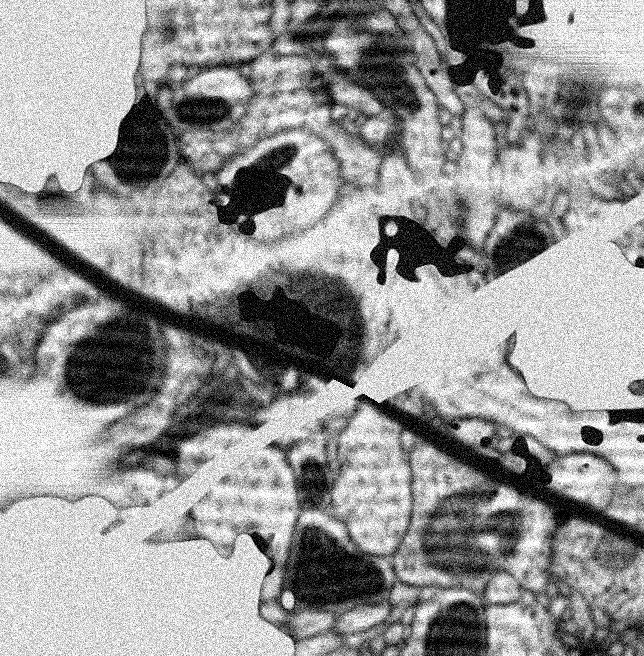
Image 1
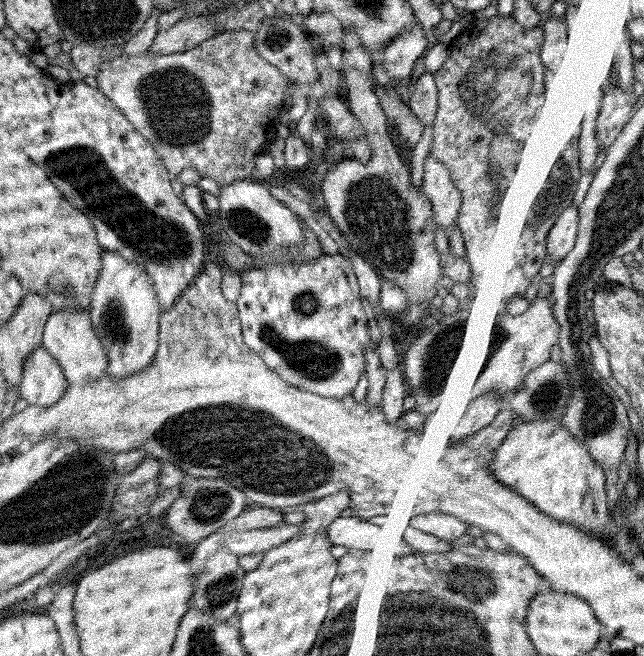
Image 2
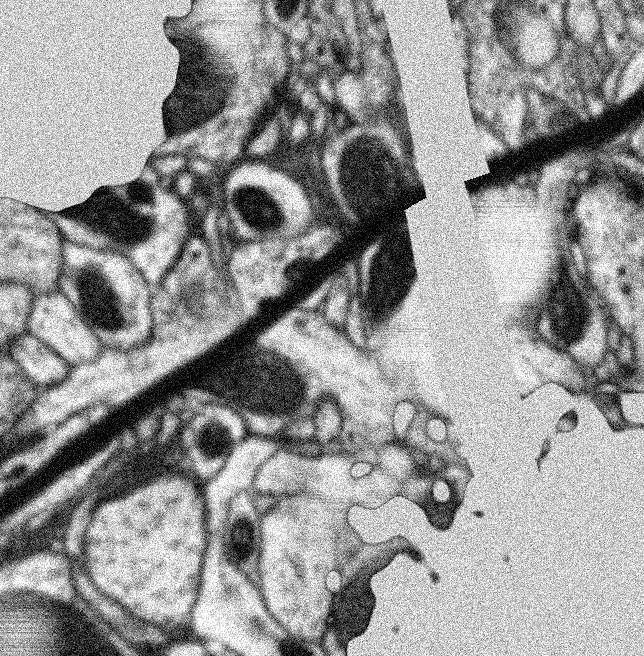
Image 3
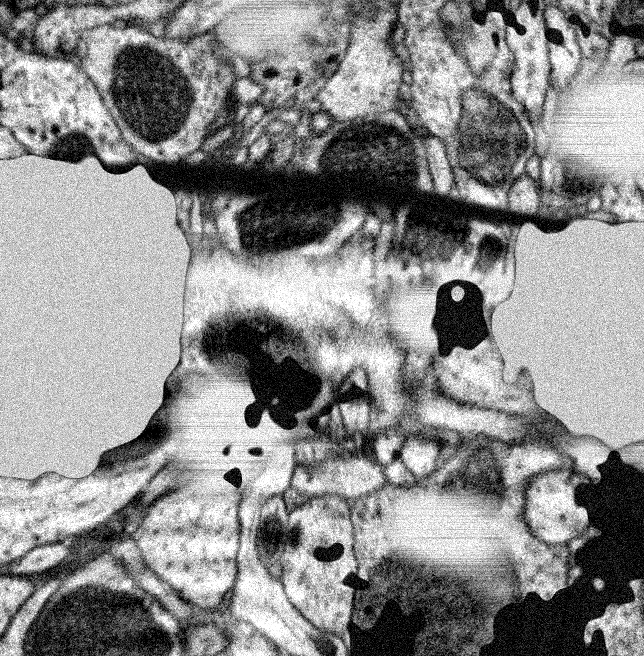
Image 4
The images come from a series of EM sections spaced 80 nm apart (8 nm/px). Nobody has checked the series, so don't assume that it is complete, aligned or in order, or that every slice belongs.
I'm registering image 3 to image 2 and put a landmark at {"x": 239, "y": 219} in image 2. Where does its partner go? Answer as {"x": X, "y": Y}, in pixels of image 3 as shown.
{"x": 236, "y": 198}

